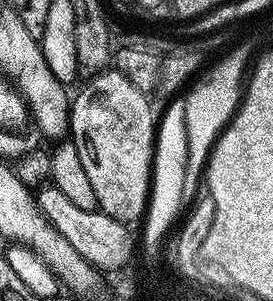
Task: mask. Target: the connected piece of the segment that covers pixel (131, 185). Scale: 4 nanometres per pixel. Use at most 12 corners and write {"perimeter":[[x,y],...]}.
{"perimeter":[[116,70],[84,81],[69,136],[97,207],[147,211],[150,97]]}

